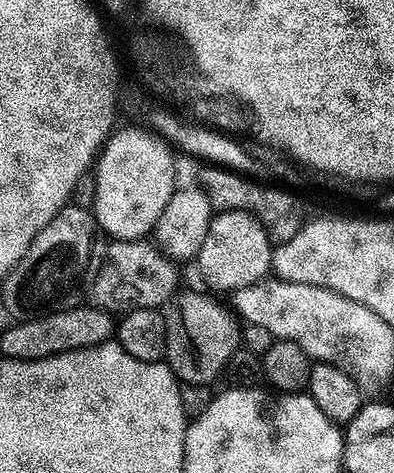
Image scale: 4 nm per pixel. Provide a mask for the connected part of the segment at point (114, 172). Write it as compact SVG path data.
M117 128L115 132L113 132L111 136L105 140L94 162L94 172L96 174L96 194L94 195L94 203L92 204L91 212L95 216L97 226L99 226L103 232L105 229L105 231L110 235L109 238L117 241L138 241L147 238L149 234L155 230L158 219L162 215L162 211L166 211L166 203L170 203L173 193L175 193L178 188L178 182L176 182L176 161L172 158L171 152L173 152L173 150L170 148L169 142L160 135L156 135L154 136L155 138L152 138L150 134L143 133L143 128L137 128L138 129Z

